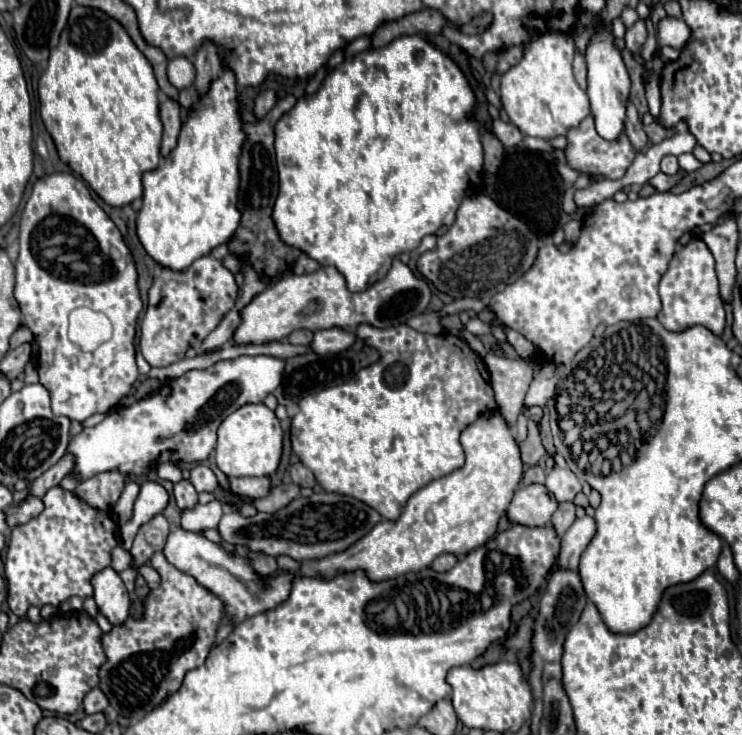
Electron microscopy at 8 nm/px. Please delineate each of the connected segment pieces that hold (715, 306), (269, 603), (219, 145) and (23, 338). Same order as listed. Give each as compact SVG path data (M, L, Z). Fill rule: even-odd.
M693 238L689 244L681 246L673 254L667 272L663 274L659 282L659 296L661 296L663 306L657 314L657 320L669 332L683 332L691 326L705 326L715 336L723 334L726 326L726 313L723 300L719 296L715 258L701 238Z
M175 526L169 530L169 538L163 548L163 554L167 562L171 562L175 568L195 576L201 586L217 594L227 606L227 618L231 618L233 622L243 622L243 618L249 618L253 614L259 614L263 610L271 610L283 604L291 590L293 572L287 572L287 574L279 572L273 580L261 582L261 578L255 574L251 566L251 560L245 560L241 556L229 556L229 552L209 542L203 534L183 530L181 526Z
M225 68L223 74L221 74L221 78L217 78L215 82L211 82L211 94L207 94L207 98L199 98L197 104L193 106L193 110L191 110L187 122L185 122L183 128L181 128L177 148L167 156L165 166L143 174L143 180L141 180L141 182L143 182L143 206L141 206L141 210L137 212L137 238L139 238L141 246L145 248L145 252L147 252L157 264L161 264L163 268L169 268L169 270L175 270L175 272L187 270L197 258L211 254L211 250L217 248L219 244L227 244L229 238L231 238L231 234L233 234L233 232L237 230L237 226L239 226L239 210L235 210L235 198L237 198L237 192L239 192L239 142L243 142L243 130L239 130L241 120L239 120L237 108L239 108L239 100L237 100L235 76L233 76L233 72L231 72L229 68Z
M19 328L13 336L11 336L11 342L9 342L9 348L13 350L13 348L17 348L17 346L21 346L23 342L27 342L27 340L31 340L33 338L33 334L27 330L27 328Z

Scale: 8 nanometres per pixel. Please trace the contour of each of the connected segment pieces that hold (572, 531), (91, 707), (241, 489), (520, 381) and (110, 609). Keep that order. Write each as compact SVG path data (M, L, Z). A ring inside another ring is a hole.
M591 516L577 518L573 526L565 532L561 538L561 550L559 550L559 562L563 566L579 566L579 556L587 548L595 534L595 520Z
M93 688L85 698L83 698L83 710L85 714L95 714L95 712L103 712L109 706L107 698L103 698L103 692L99 688Z
M229 478L231 490L241 496L263 498L269 494L269 478Z
M487 354L483 360L491 374L491 386L493 386L499 410L505 416L505 420L511 426L515 426L527 388L533 380L533 370L523 358L509 360L497 354Z
M107 566L91 576L91 586L99 612L105 614L111 624L125 622L129 616L131 600L119 574L111 566Z

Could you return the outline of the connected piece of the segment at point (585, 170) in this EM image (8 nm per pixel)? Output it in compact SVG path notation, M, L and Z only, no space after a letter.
M589 114L577 128L571 128L567 132L567 148L565 148L565 160L567 166L571 166L573 170L577 170L579 174L589 174L589 176L603 176L607 180L619 180L625 176L627 168L631 166L631 162L635 160L635 148L631 146L627 134L623 132L617 140L609 142L605 138L601 138L595 130L595 122L593 122L593 114Z

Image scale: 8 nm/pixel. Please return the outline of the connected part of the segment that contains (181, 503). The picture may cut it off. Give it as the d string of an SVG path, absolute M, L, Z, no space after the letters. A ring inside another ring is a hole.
M181 480L181 482L177 482L175 488L173 488L173 492L175 492L177 506L179 506L181 510L191 510L191 508L199 502L199 498L197 498L197 490L193 488L193 484L191 484L189 480Z

